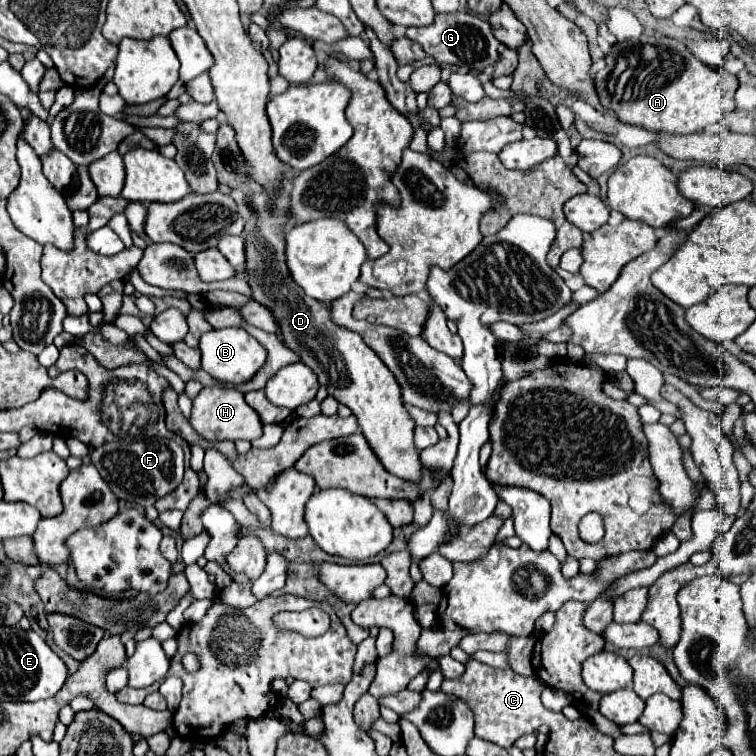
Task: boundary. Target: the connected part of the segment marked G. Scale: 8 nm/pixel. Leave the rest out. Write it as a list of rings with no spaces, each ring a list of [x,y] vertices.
[[[466,10],[452,12],[452,14],[436,14],[436,20],[430,26],[408,28],[406,36],[418,42],[424,48],[424,52],[440,64],[454,64],[460,68],[482,72],[486,66],[498,60],[500,42],[494,38],[490,24],[478,16],[472,16]]]

